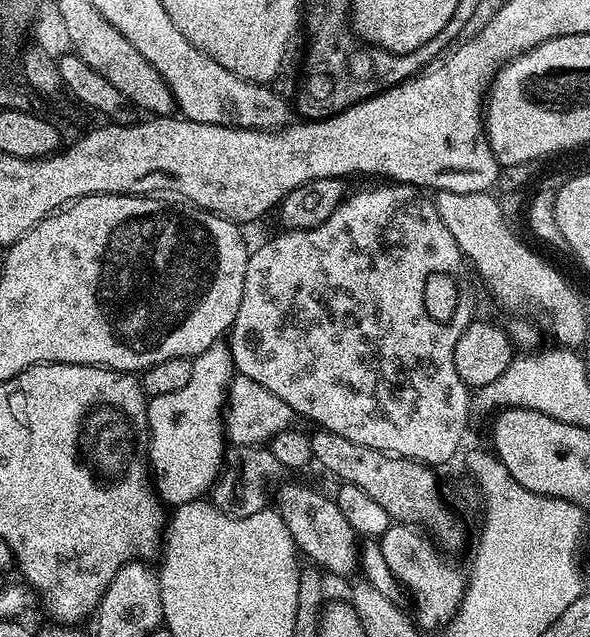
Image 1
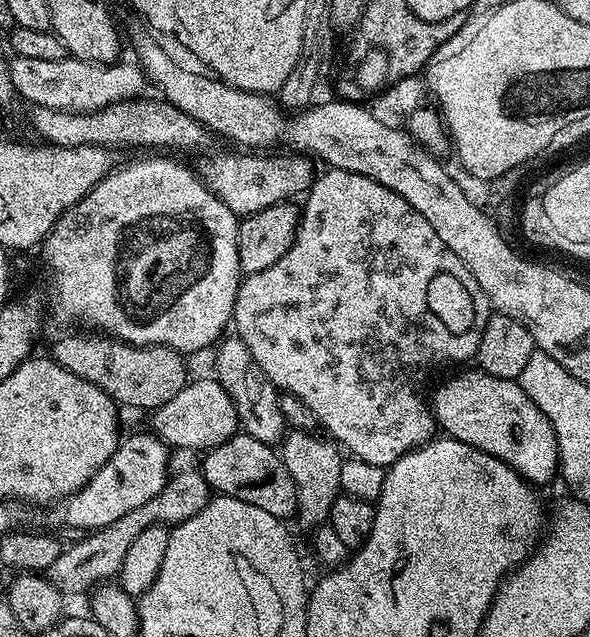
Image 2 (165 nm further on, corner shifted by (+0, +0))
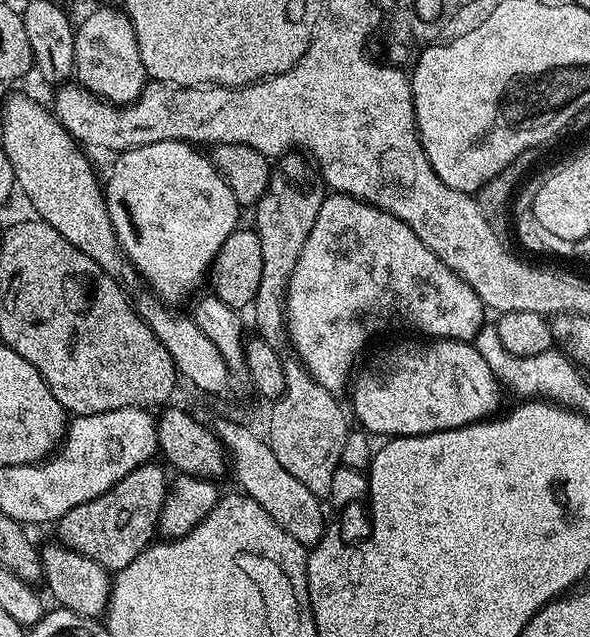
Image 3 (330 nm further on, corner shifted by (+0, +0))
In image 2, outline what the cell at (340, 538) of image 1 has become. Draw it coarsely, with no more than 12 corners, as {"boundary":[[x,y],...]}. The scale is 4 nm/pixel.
{"boundary":[[237,434],[207,449],[213,493],[285,522],[295,484],[273,445]]}

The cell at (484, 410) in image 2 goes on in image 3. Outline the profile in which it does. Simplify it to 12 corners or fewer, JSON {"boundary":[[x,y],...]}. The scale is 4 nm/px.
{"boundary":[[466,340],[404,344],[357,371],[350,412],[379,438],[501,411]]}

